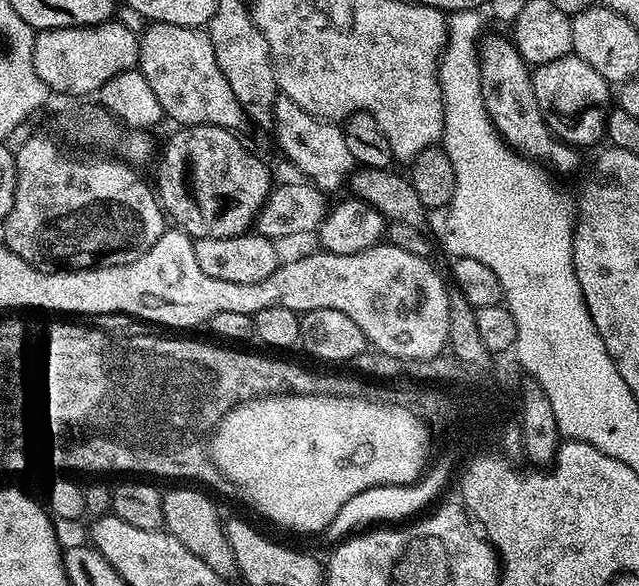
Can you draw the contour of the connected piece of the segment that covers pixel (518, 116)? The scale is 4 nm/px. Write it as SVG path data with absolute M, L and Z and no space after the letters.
M485 35L478 45L478 55L484 105L492 125L496 127L496 133L504 139L505 144L512 151L519 152L549 169L574 171L577 149L573 145L565 144L563 140L557 140L552 129L548 127L548 121L538 106L538 98L534 98L530 65L524 61L516 45L507 35Z

